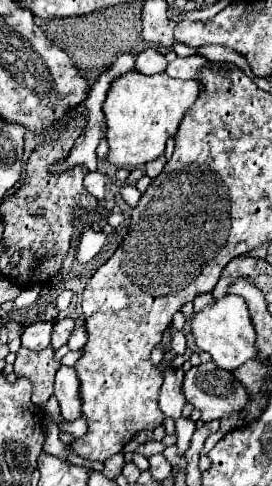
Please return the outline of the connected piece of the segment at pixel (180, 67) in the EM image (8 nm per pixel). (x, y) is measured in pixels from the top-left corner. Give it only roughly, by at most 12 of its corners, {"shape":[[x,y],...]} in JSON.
{"shape":[[201,55],[177,57],[165,73],[177,79],[197,79],[203,65],[215,65]]}

